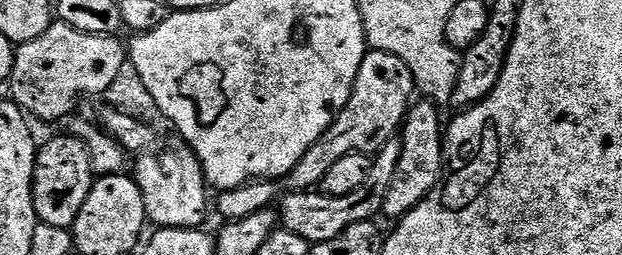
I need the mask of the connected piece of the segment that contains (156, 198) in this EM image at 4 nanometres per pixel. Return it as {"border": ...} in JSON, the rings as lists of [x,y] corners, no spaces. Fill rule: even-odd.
{"border":[[[186,144],[172,146],[161,154],[148,152],[137,157],[134,177],[144,197],[148,222],[166,230],[194,230],[203,227],[210,214],[206,171],[198,156]]]}

